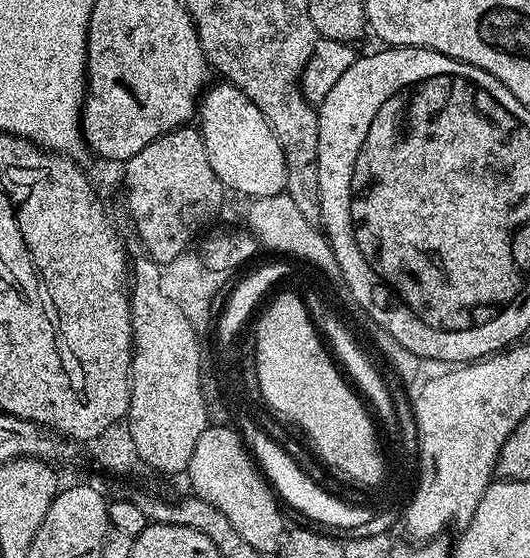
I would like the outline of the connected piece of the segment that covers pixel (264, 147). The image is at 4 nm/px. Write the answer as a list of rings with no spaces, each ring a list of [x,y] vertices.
[[[230,82],[208,87],[197,108],[197,124],[209,154],[209,166],[213,166],[213,174],[224,189],[251,196],[247,198],[277,196],[286,189],[285,154],[281,154],[281,146],[261,110],[240,88]]]

